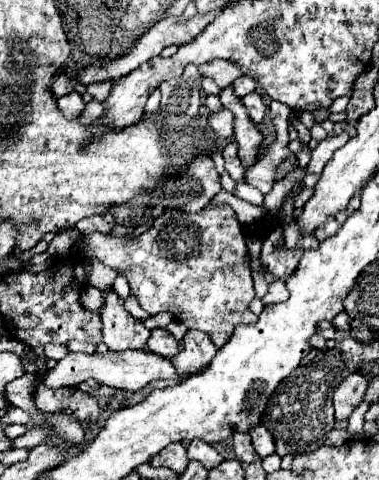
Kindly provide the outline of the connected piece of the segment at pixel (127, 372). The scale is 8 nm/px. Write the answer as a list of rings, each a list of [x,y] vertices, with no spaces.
[[[108,351],[104,355],[100,355],[100,353],[94,353],[94,355],[68,353],[64,359],[60,359],[56,363],[54,369],[48,369],[44,375],[38,375],[36,383],[46,385],[48,389],[60,389],[60,387],[76,387],[78,383],[88,381],[90,377],[102,385],[110,385],[110,387],[118,387],[118,389],[126,389],[126,391],[138,391],[156,379],[176,379],[178,373],[170,359],[154,355],[150,351],[118,351],[118,353]]]

